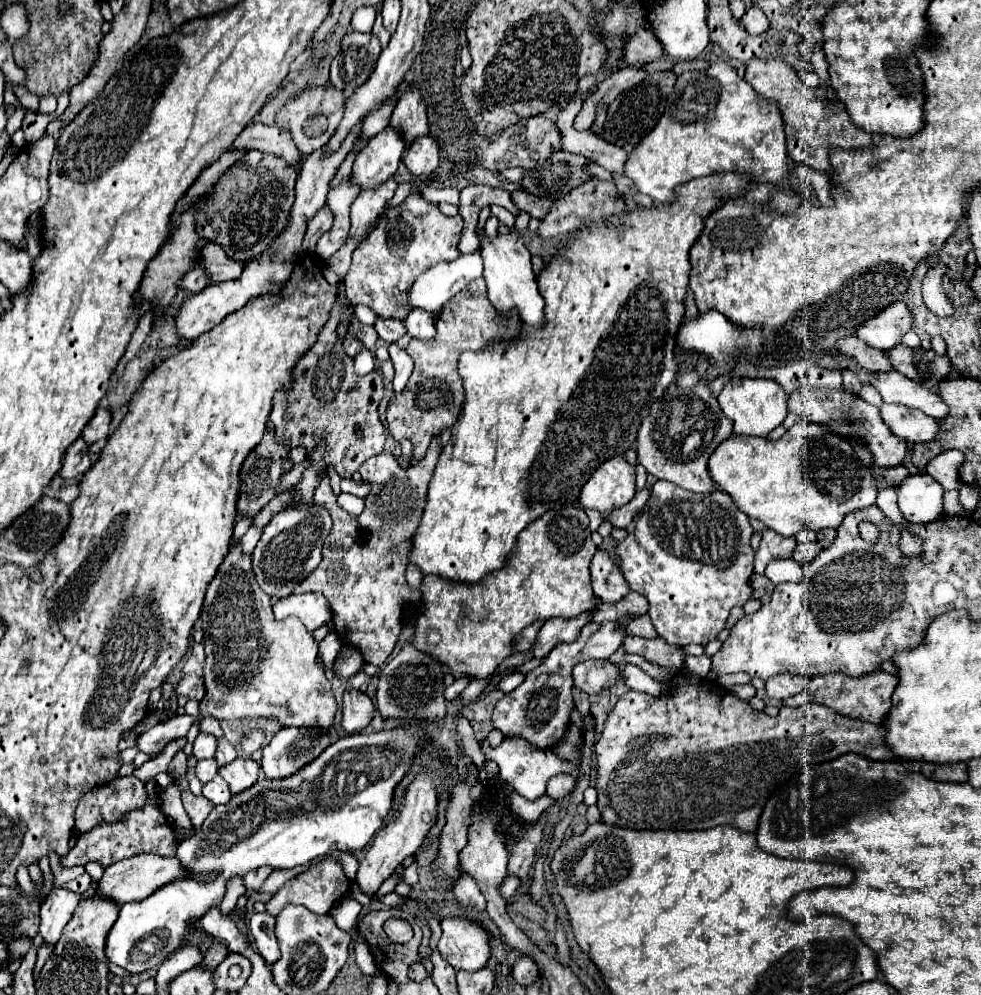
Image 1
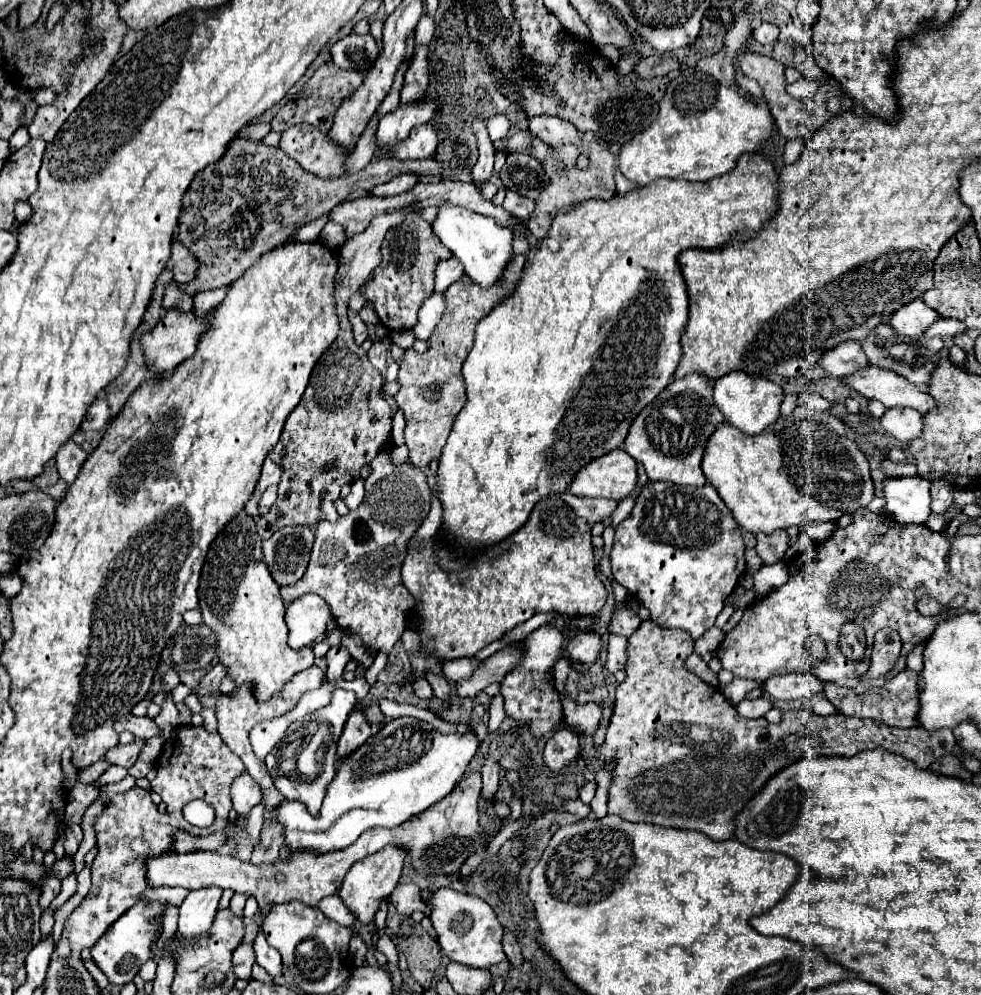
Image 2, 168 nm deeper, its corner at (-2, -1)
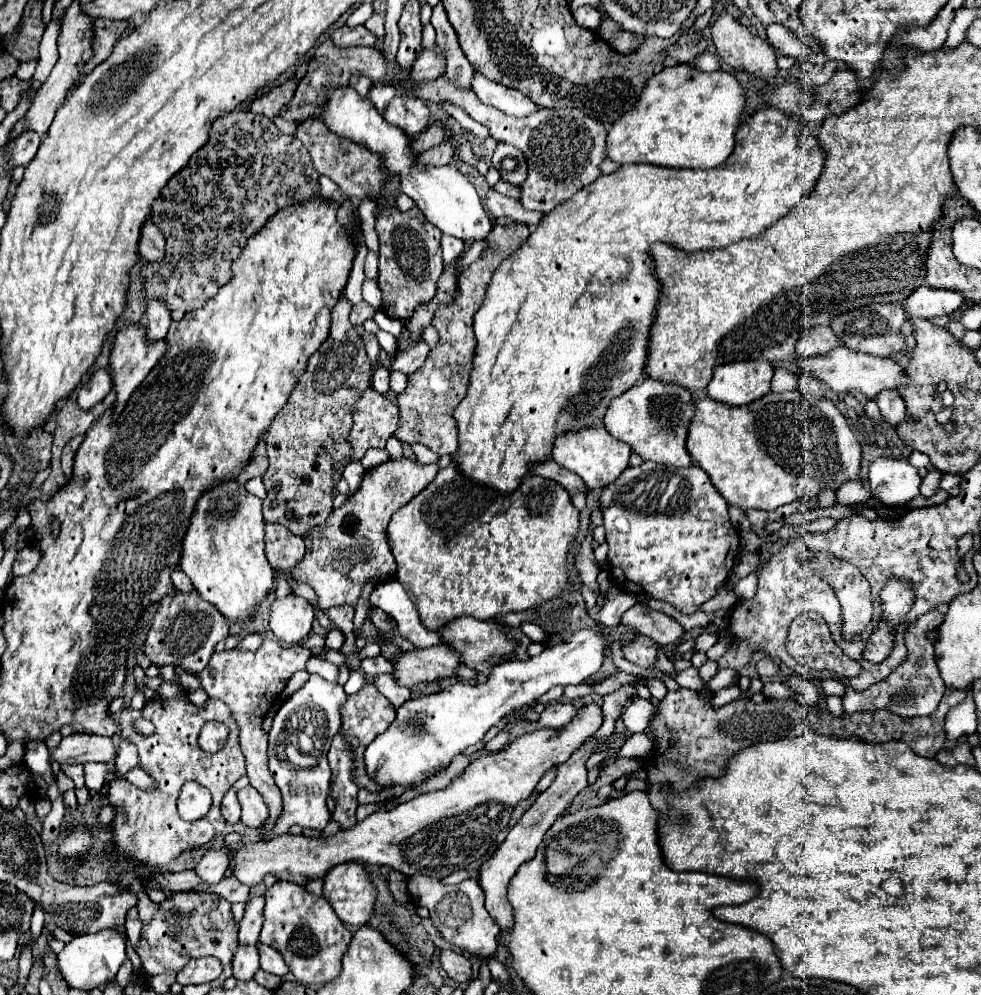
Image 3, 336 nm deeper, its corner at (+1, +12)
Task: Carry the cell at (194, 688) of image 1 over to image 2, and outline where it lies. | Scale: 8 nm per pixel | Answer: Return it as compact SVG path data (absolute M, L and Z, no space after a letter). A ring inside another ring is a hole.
M218 663L218 665L214 665L204 677L202 677L202 681L200 681L200 697L210 697L212 693L216 693L216 689L220 687L220 681L222 681L222 677L226 675L226 667L222 665L222 663Z

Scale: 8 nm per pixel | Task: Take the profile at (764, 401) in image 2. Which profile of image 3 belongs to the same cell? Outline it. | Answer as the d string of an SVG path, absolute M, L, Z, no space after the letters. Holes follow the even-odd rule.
M765 360L721 364L713 370L707 386L709 398L729 406L745 406L769 392L771 378L773 366Z

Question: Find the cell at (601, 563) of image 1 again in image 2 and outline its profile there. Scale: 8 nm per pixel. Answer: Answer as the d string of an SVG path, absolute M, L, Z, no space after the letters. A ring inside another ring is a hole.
M618 603L616 609L614 609L614 615L612 615L608 631L614 633L614 635L630 637L640 627L640 623L642 623L642 619L632 609L628 609L624 603Z

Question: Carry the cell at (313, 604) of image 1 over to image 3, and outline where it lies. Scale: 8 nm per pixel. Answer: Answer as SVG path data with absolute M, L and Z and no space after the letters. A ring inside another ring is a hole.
M289 594L287 598L277 598L273 602L269 626L279 640L295 644L311 632L313 620L315 620L315 610L311 602L301 596Z

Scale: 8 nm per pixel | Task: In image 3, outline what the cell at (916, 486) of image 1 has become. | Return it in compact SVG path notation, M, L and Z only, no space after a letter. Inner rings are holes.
M877 458L869 468L869 486L885 506L905 506L919 496L921 476L907 460Z

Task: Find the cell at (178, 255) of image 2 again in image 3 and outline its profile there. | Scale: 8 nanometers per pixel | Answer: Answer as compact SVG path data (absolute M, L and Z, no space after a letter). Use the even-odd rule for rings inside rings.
M147 220L143 224L141 242L139 242L139 254L141 254L143 260L149 260L149 262L165 260L165 236L157 228L157 224L153 224L151 220Z

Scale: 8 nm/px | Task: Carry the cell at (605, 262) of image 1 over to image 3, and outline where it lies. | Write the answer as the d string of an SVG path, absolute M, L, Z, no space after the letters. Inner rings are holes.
M761 108L751 118L741 122L735 134L733 154L727 158L725 164L713 170L699 172L699 170L663 168L663 166L649 166L649 164L621 166L617 172L609 176L599 176L599 180L581 188L581 192L575 192L569 200L553 208L553 212L545 214L539 222L539 228L529 236L529 240L495 270L493 280L487 288L485 300L473 316L473 330L477 338L477 346L473 354L473 372L471 372L467 396L459 402L459 406L453 412L453 418L457 422L457 438L459 438L455 464L457 468L461 468L461 474L477 484L491 486L505 496L513 494L519 488L521 480L529 474L529 468L533 464L545 462L551 458L553 444L559 436L567 432L579 432L585 428L601 426L603 416L609 408L609 402L625 394L637 382L643 382L647 378L645 364L649 358L649 336L651 336L653 320L657 316L657 304L661 300L661 284L655 278L655 270L651 266L651 254L649 254L651 244L667 242L683 250L715 250L715 248L723 248L733 242L739 242L743 238L753 238L765 228L769 228L769 224L783 218L803 196L807 196L813 190L823 170L823 162L825 162L825 154L821 146L817 144L817 138L803 124L787 118L777 108Z

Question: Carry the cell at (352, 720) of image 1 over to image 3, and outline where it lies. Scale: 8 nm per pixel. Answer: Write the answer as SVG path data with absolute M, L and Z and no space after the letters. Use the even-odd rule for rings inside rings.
M337 732L333 736L329 748L329 766L331 766L331 796L335 800L335 814L333 820L341 824L341 828L351 828L357 810L357 784L353 780L353 748L349 742Z

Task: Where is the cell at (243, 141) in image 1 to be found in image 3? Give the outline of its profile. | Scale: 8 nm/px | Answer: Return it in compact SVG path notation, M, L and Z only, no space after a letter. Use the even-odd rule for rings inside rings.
M307 118L297 124L295 138L301 140L305 144L305 148L309 150L315 170L319 174L329 176L347 198L351 198L355 202L359 202L367 196L377 200L379 190L385 182L385 172L379 170L377 154L369 152L369 148L361 148L359 144L353 144L351 140L341 140L341 136L333 136L333 132L329 132L329 128L325 128L325 124L321 124L319 120L313 120L313 118Z

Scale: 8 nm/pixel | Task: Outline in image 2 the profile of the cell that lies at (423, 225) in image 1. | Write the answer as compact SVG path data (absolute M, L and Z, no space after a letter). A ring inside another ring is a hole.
M410 213L402 225L386 233L382 243L382 263L374 271L374 281L366 285L364 297L380 317L380 323L390 331L412 329L418 323L418 309L424 299L434 293L436 265L448 259L452 253L440 245L440 239L432 233L432 225L418 213Z

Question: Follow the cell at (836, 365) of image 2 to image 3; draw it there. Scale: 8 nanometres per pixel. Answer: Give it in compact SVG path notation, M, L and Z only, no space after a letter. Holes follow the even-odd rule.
M813 328L809 330L797 344L797 356L817 356L831 352L833 348L841 346L841 340L837 340L835 332L831 328Z

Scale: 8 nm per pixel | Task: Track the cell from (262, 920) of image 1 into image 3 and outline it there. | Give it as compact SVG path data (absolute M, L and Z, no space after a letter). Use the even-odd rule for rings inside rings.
M257 944L257 950L261 956L261 968L265 972L271 972L277 976L285 976L289 972L285 960L281 958L281 954L277 950L273 950L271 946L263 946L263 944Z

